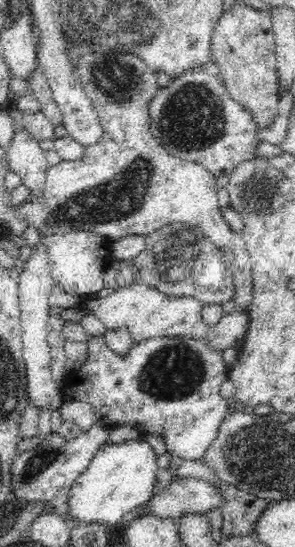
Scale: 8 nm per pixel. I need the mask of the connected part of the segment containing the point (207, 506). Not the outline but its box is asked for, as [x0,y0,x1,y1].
[142,477,223,525]

